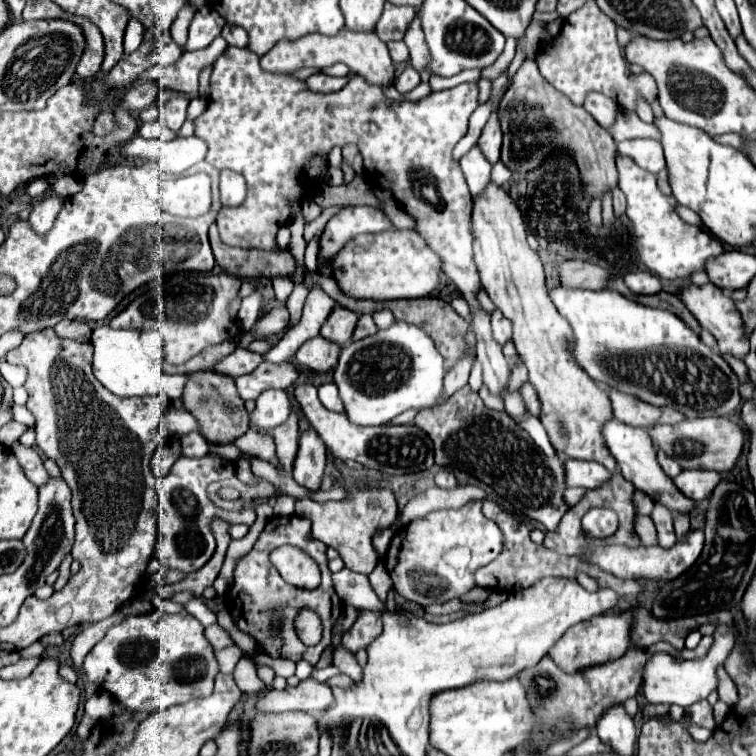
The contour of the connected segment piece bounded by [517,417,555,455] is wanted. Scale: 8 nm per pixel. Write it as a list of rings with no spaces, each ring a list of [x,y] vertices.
[[[525,417],[525,419],[517,419],[517,423],[519,423],[519,427],[521,427],[525,433],[529,433],[529,437],[535,441],[535,445],[537,445],[545,455],[553,455],[553,453],[555,453],[555,449],[551,447],[549,437],[547,437],[547,433],[545,433],[545,429],[543,429],[543,425],[541,425],[539,419],[535,419],[535,417]]]

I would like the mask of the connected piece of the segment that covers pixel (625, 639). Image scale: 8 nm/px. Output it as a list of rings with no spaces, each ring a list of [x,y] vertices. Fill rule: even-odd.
[[[603,613],[599,617],[591,617],[587,621],[581,621],[579,625],[573,625],[565,635],[549,649],[549,657],[561,667],[565,673],[573,675],[577,671],[583,671],[587,667],[611,663],[619,659],[629,649],[629,629],[631,629],[631,613]]]

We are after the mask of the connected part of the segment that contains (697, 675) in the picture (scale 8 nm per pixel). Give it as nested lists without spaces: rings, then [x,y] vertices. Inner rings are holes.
[[[721,625],[717,629],[715,645],[711,647],[709,655],[701,661],[685,661],[683,657],[671,657],[665,651],[655,651],[645,661],[645,667],[641,669],[641,681],[643,681],[643,695],[649,703],[669,703],[679,707],[689,707],[701,699],[707,699],[707,695],[717,689],[717,665],[725,661],[729,655],[729,649],[733,649],[733,627]]]

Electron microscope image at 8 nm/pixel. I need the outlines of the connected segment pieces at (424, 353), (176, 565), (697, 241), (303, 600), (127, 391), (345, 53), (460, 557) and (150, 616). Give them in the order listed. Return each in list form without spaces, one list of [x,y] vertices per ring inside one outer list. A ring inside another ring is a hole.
[[[393,321],[387,331],[343,347],[339,363],[333,369],[333,381],[339,389],[345,415],[355,425],[385,425],[407,409],[437,405],[443,377],[443,357],[429,335],[403,321]]]
[[[207,453],[201,459],[179,457],[165,479],[157,481],[157,495],[159,495],[159,533],[155,545],[155,559],[159,559],[161,569],[177,569],[181,573],[191,573],[201,569],[215,551],[215,537],[211,533],[211,519],[221,517],[231,523],[253,523],[255,511],[245,507],[243,511],[227,511],[217,507],[207,497],[209,483],[229,479],[237,475],[237,467],[233,461],[227,461],[219,455]]]
[[[623,155],[617,157],[617,171],[621,173],[619,187],[623,189],[627,197],[627,217],[631,219],[635,227],[637,253],[651,271],[655,271],[663,279],[681,279],[681,277],[689,277],[695,269],[703,269],[703,263],[709,257],[723,253],[721,241],[717,241],[703,227],[685,223],[675,213],[673,209],[675,201],[661,195],[653,173],[637,167],[633,159],[623,157]]]
[[[289,515],[289,517],[271,517],[269,523],[265,525],[265,529],[261,531],[257,543],[253,545],[253,549],[239,557],[235,563],[235,573],[233,573],[233,585],[225,595],[227,601],[227,609],[235,621],[235,625],[243,631],[249,633],[251,637],[255,637],[261,645],[261,649],[265,649],[273,659],[277,657],[289,657],[295,663],[299,659],[309,661],[311,665],[317,665],[321,653],[331,645],[331,627],[337,621],[337,615],[341,613],[341,601],[333,589],[333,581],[331,581],[331,571],[327,567],[327,545],[317,541],[317,539],[309,539],[311,533],[311,521],[305,517],[297,517],[297,515]],[[279,545],[297,545],[303,551],[307,551],[317,565],[321,567],[323,579],[321,585],[317,589],[299,589],[293,587],[289,583],[283,581],[283,577],[279,575],[279,571],[271,565],[269,561],[269,553],[279,547]],[[301,607],[309,607],[313,611],[319,613],[321,621],[323,621],[323,639],[319,645],[315,647],[307,647],[301,643],[301,639],[295,633],[295,617],[299,613]]]
[[[101,325],[93,331],[93,375],[99,379],[99,383],[109,389],[111,393],[119,397],[141,397],[141,395],[167,395],[169,399],[179,399],[185,385],[185,375],[167,375],[163,365],[151,363],[149,359],[145,363],[139,363],[141,337],[139,331],[117,331],[109,325]]]
[[[343,29],[341,33],[333,37],[325,35],[305,35],[299,41],[281,41],[281,45],[275,45],[267,55],[261,57],[261,67],[269,73],[293,73],[295,69],[301,67],[315,67],[315,69],[325,69],[335,63],[345,63],[351,73],[361,75],[367,83],[377,85],[381,89],[393,87],[395,83],[395,67],[391,63],[387,45],[377,37],[377,33],[353,33]]]
[[[469,501],[459,509],[431,511],[401,527],[385,553],[385,567],[399,595],[419,605],[445,603],[475,587],[473,573],[501,553],[503,537],[497,525],[481,513],[481,501]]]
[[[153,609],[145,615],[131,615],[107,629],[105,637],[85,657],[83,671],[97,689],[111,693],[117,701],[121,701],[131,711],[155,713],[171,705],[187,703],[189,699],[195,697],[209,697],[209,693],[213,691],[213,681],[219,673],[219,663],[203,631],[205,627],[187,611],[169,615],[161,609]]]

